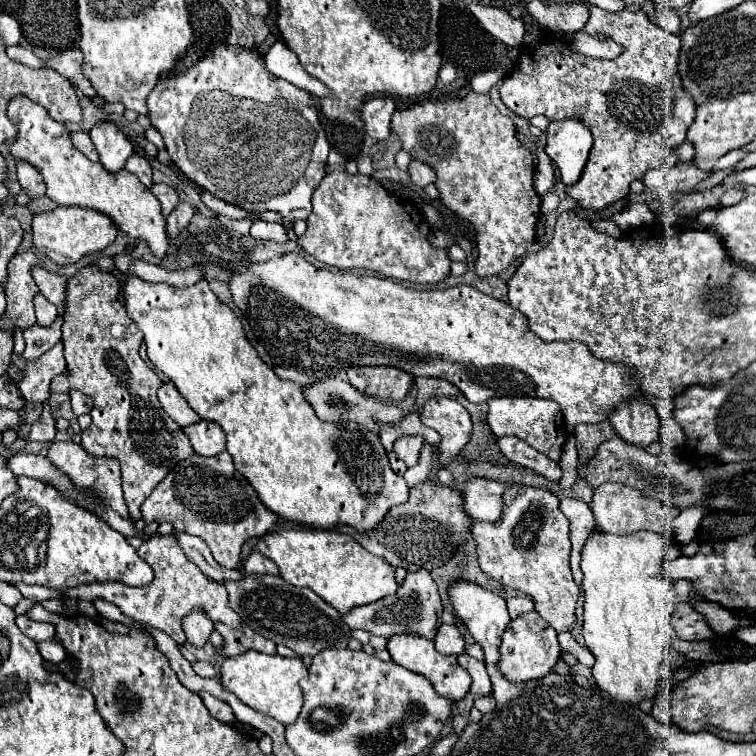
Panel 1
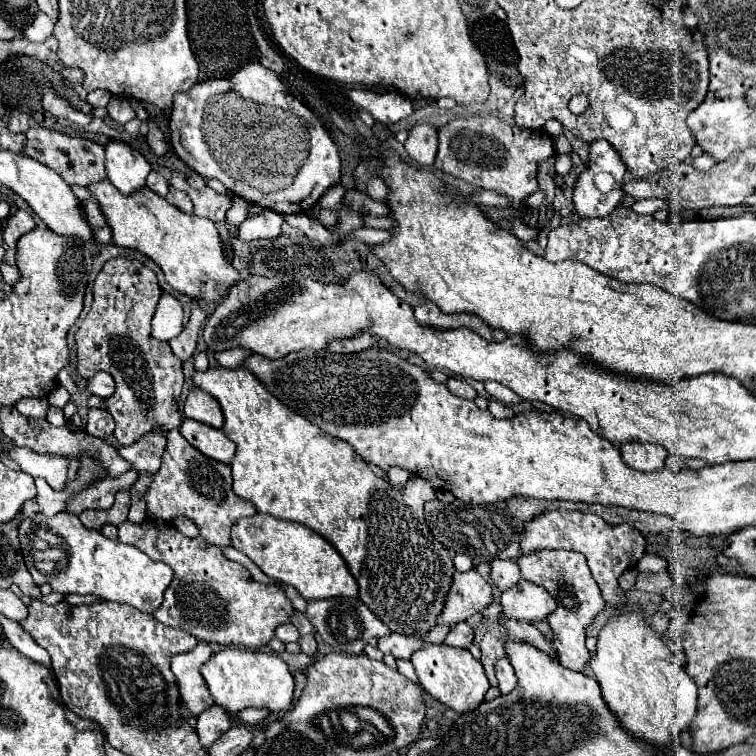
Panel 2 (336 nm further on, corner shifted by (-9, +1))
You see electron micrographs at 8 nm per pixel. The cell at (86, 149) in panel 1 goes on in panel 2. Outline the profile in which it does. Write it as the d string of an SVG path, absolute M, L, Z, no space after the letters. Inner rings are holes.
M44 127L28 129L26 131L24 155L48 165L56 173L60 173L60 177L70 185L84 185L86 187L86 185L96 183L96 181L106 177L106 171L104 171L104 147L102 145L98 145L98 143L94 143L90 139L68 137L68 135L64 135L60 131L54 131L54 129L44 129Z

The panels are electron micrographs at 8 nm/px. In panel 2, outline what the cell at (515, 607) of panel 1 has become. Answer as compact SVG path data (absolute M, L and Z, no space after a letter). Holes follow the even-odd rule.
M492 561L490 563L492 571L490 571L490 577L494 581L494 585L502 591L502 589L512 589L512 585L518 585L518 581L522 579L520 577L520 569L514 561Z

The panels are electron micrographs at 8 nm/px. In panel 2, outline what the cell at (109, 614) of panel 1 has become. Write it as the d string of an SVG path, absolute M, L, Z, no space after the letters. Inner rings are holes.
M210 705L204 713L198 715L196 733L200 737L200 743L204 747L210 747L230 727L232 727L232 719L230 719L228 711L224 707L220 707L220 705Z

